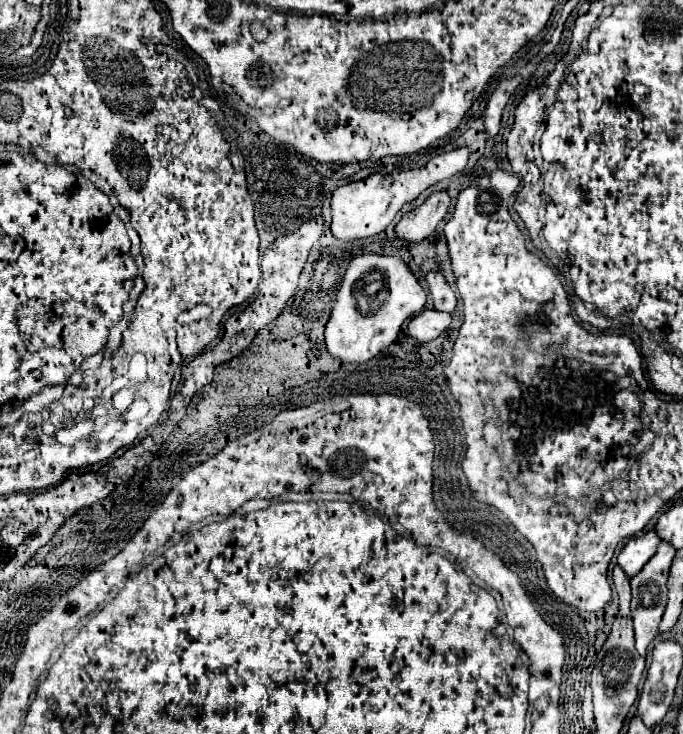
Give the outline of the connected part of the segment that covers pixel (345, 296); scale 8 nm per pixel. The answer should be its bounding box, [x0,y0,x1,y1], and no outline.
[325,254,427,362]

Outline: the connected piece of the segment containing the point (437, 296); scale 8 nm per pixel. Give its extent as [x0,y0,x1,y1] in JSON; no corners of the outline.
[427,270,457,312]

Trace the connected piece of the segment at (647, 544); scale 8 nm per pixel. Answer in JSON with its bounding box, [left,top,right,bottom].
[617,530,661,576]

